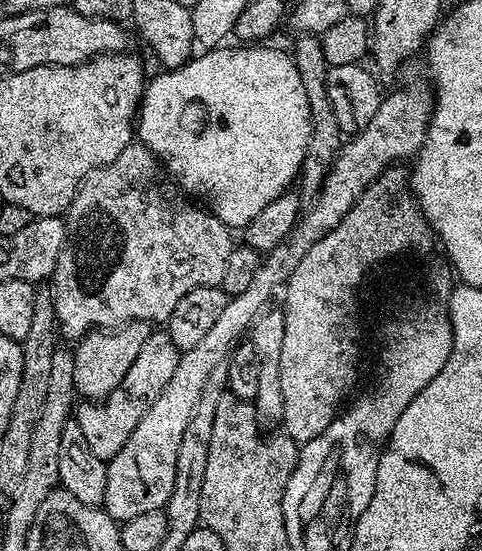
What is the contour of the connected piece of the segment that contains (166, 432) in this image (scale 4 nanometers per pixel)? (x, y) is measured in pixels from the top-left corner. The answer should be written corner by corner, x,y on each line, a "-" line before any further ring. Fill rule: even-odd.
429,87
402,88
391,96
390,93
383,95
372,122
368,122
364,130
353,133
343,143
338,157
332,162
332,170
328,170
324,186
318,191
313,205
302,212
298,223
290,231
290,237
280,242
280,246
276,246
271,252
265,253
260,270
256,270
256,278
252,278
248,290
227,299
224,311
213,324
212,330
208,330
206,337
197,346
192,346
192,350
179,355
176,370
172,370
168,386
160,390
160,398
152,402
144,418
140,418
136,430
132,430
128,442
124,442
122,449
108,461
108,486
104,507
112,519
125,522
158,508
165,509
172,494
172,482
176,482
176,453
184,438
184,429
192,419
192,410
196,410
196,402
200,402
200,394
204,390
204,382
208,382
208,374
212,374
212,369
229,360
231,352
243,343
250,327
271,303
269,300
274,291
277,288
279,291
289,280
292,270
300,266
300,258
304,258
304,254
308,254
308,250
312,250
312,246
320,242
320,238
324,238
328,230
335,228
340,218
348,214
348,210
352,210
367,186
385,168
393,168
406,162
402,160
409,161
417,157
426,141
435,103
434,93

